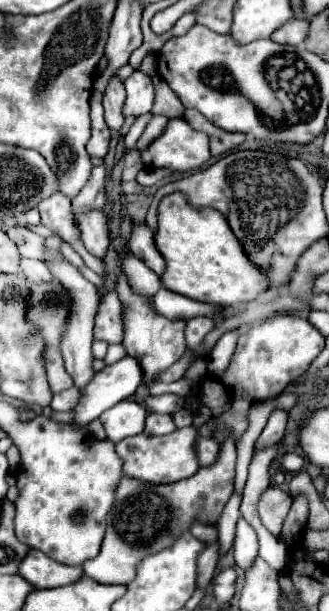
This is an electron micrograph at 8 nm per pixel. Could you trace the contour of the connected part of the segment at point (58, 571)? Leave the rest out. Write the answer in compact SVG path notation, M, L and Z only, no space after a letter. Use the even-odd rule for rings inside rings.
M30 549L20 565L20 575L38 589L52 589L74 583L84 575L84 571L82 567L68 567L64 563L56 563L42 551Z

